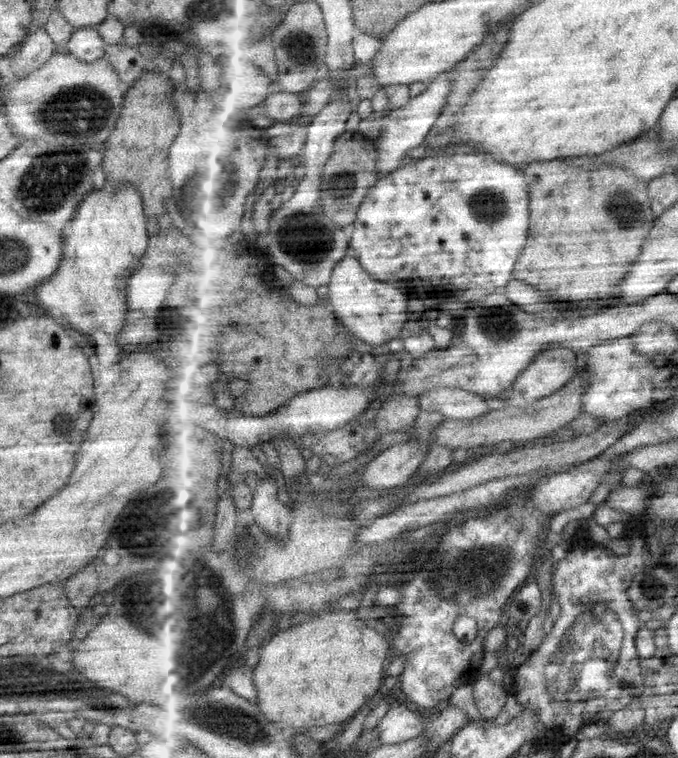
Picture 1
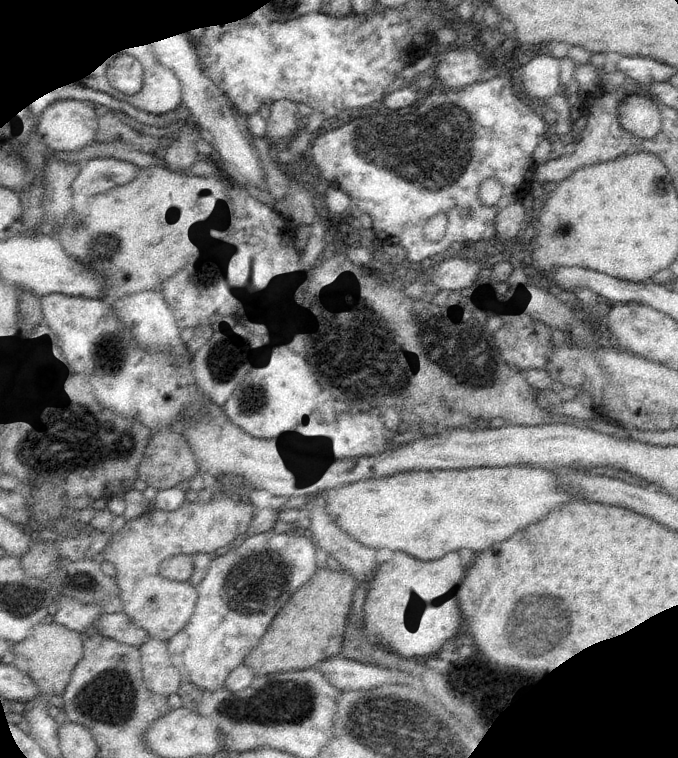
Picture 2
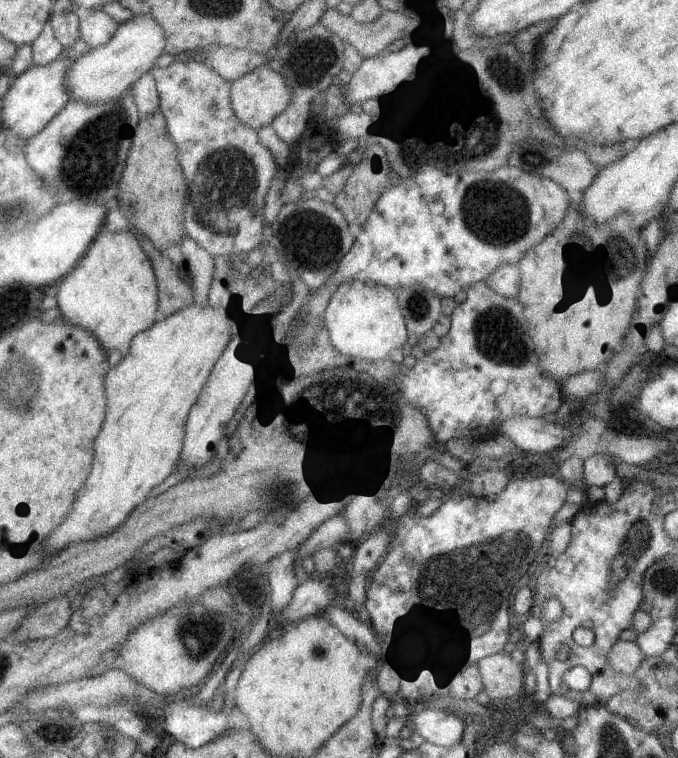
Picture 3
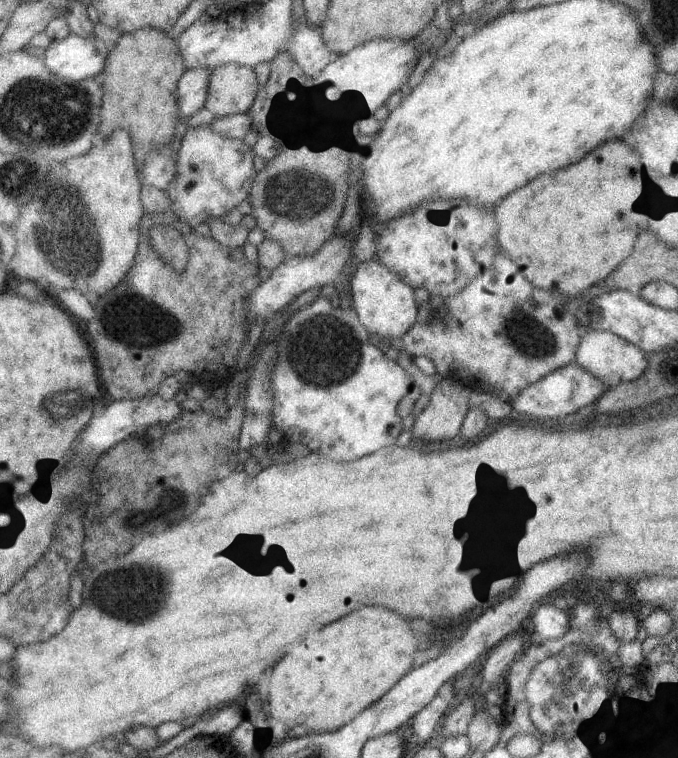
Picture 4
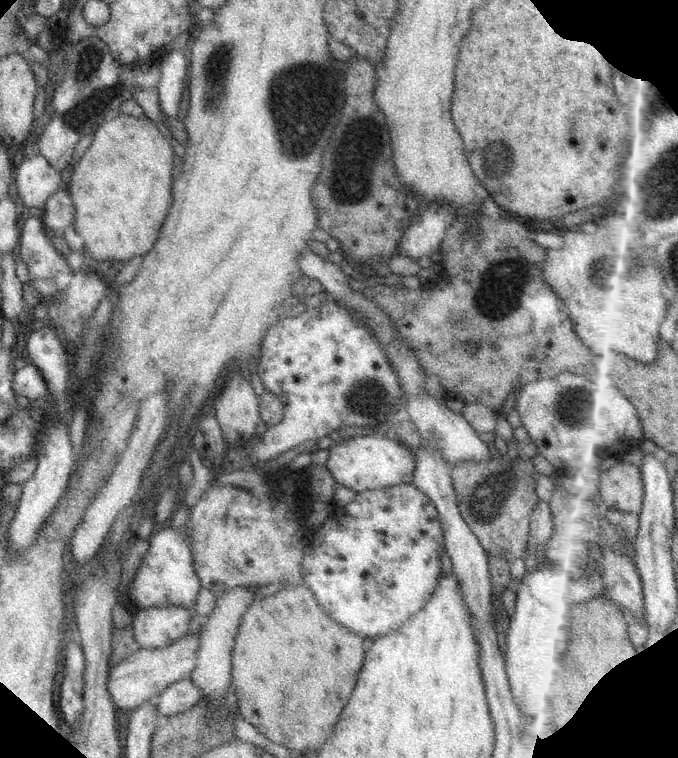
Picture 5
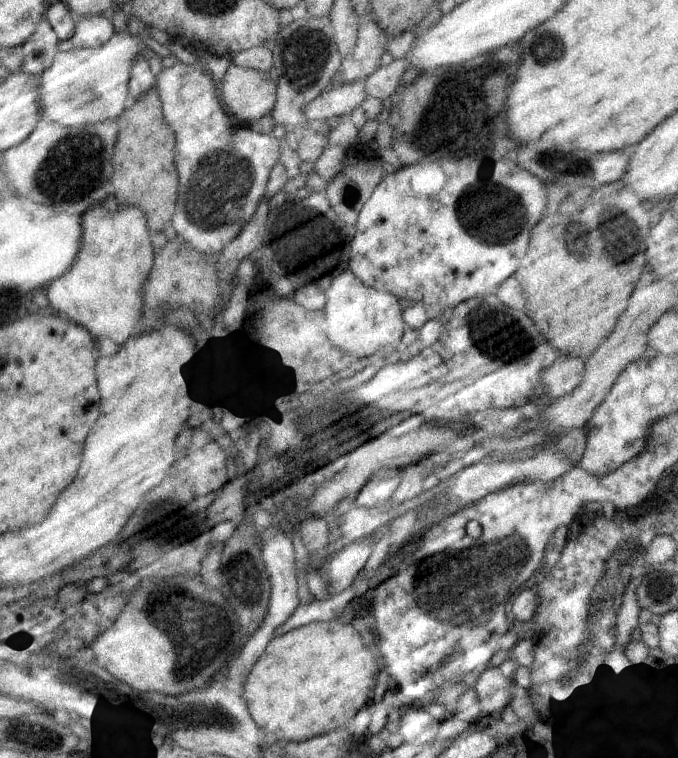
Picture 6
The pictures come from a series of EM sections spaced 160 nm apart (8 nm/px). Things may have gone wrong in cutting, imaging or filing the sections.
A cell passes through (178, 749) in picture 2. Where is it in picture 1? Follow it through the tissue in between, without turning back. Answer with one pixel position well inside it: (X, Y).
(68, 102)

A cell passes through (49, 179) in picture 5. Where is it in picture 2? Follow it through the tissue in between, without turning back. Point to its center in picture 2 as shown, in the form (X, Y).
(541, 77)

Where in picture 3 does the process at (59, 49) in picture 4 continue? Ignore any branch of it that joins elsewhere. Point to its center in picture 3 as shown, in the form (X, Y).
(95, 31)

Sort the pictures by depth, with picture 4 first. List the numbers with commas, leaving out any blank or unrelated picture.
4, 5, 1, 6, 3, 2

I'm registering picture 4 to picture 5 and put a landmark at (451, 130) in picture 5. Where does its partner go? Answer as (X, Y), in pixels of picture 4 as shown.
(71, 463)

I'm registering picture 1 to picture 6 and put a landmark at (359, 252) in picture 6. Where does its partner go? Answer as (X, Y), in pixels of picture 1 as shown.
(360, 246)

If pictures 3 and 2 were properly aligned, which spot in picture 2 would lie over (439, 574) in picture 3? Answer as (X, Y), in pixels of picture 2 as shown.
(433, 181)

